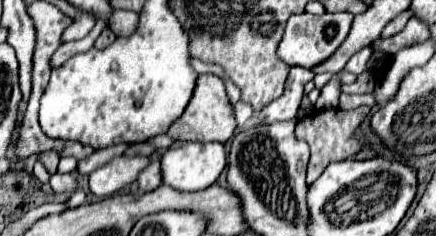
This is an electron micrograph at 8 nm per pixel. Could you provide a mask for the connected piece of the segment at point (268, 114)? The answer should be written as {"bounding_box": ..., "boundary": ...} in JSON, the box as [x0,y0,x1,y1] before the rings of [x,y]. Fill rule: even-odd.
{"bounding_box":[256,66,316,124],"boundary":[[[290,66],[290,74],[286,80],[286,88],[282,92],[280,98],[276,98],[274,102],[270,102],[262,112],[256,114],[256,120],[260,124],[272,124],[278,120],[290,120],[296,116],[300,100],[302,100],[302,92],[304,92],[304,84],[308,80],[312,80],[316,74],[312,68],[302,68],[302,66]]]}

